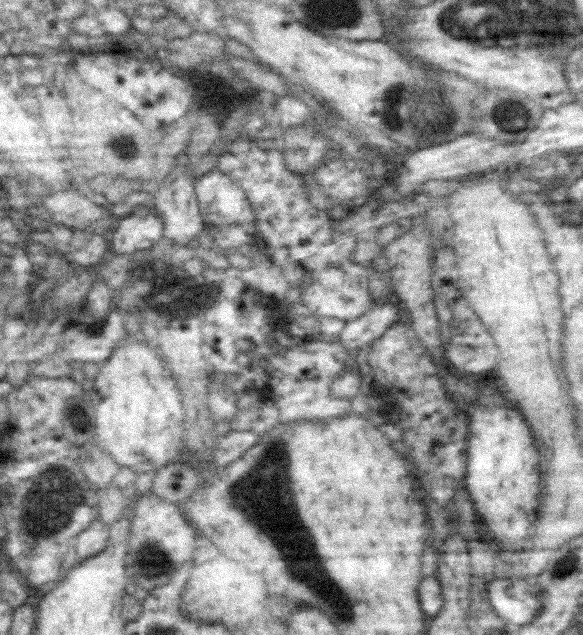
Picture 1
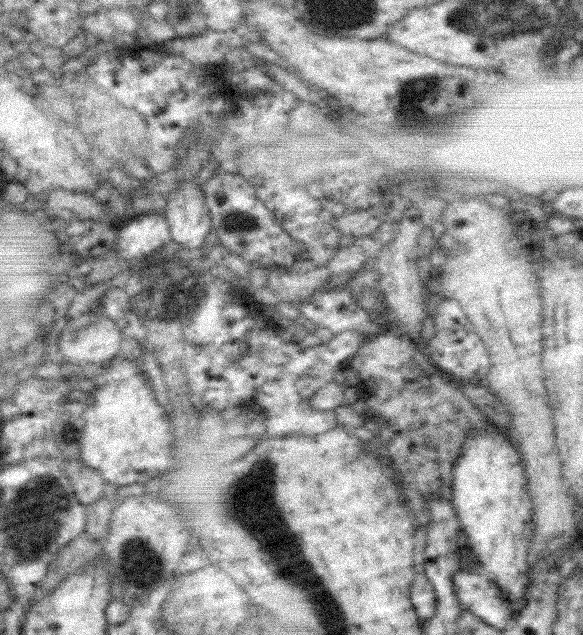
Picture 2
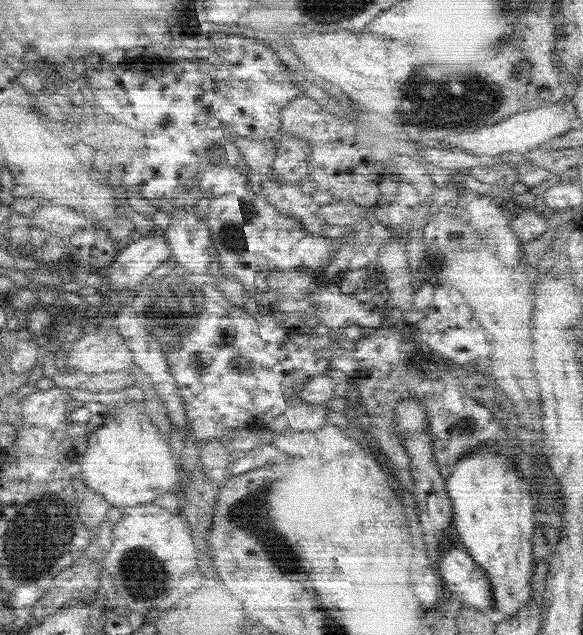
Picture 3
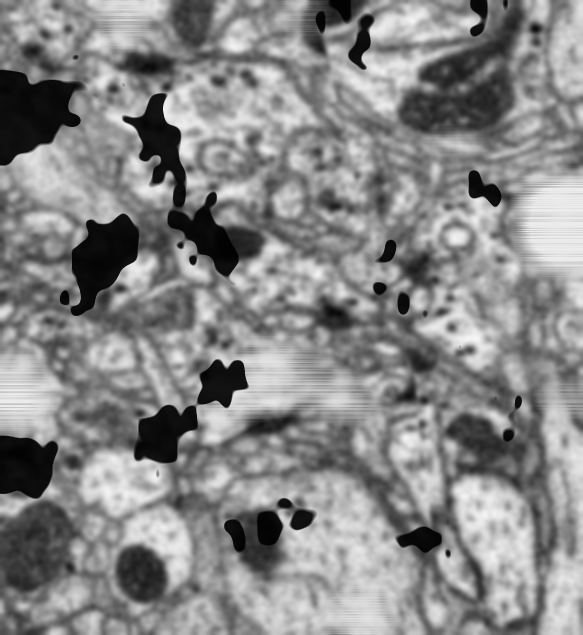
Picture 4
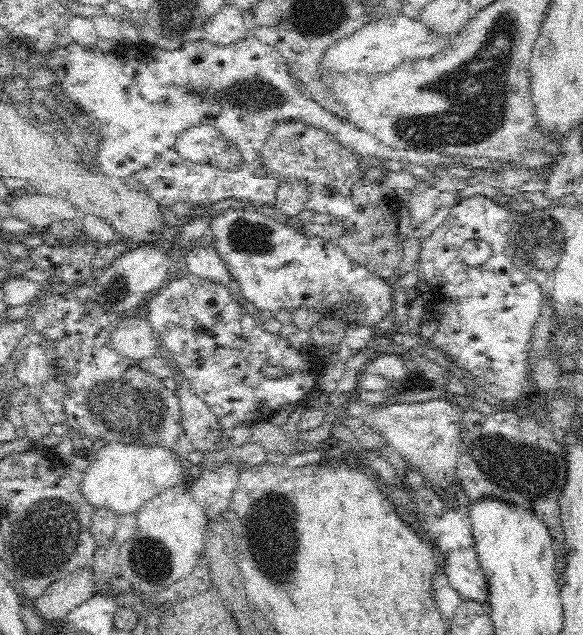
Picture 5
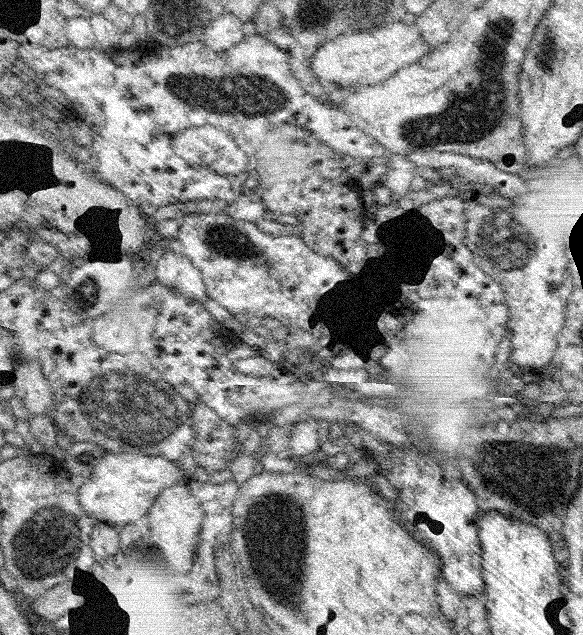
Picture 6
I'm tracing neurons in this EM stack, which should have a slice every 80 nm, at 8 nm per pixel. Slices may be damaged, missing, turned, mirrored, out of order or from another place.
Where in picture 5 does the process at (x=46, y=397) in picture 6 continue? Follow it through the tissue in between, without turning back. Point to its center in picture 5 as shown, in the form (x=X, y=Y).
(x=34, y=370)

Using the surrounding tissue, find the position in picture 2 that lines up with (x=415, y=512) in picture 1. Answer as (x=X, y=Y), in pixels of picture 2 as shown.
(x=403, y=517)

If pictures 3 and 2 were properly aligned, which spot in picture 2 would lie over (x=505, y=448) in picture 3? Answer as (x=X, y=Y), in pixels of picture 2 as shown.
(x=509, y=461)

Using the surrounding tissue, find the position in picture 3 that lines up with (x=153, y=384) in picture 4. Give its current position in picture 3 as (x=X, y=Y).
(x=154, y=383)

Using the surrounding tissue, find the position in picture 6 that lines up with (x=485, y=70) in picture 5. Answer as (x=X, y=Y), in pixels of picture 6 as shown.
(x=483, y=68)

